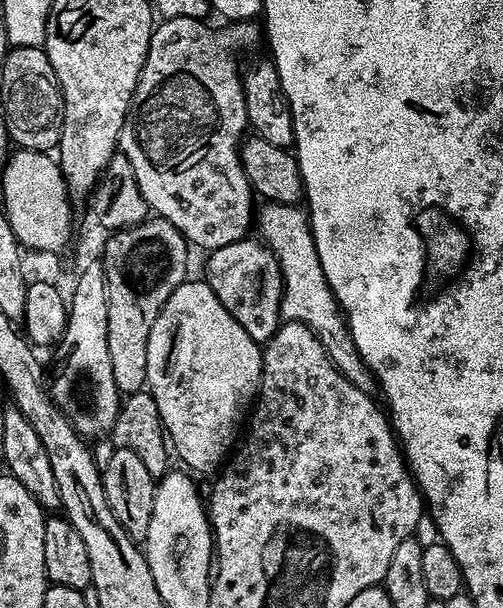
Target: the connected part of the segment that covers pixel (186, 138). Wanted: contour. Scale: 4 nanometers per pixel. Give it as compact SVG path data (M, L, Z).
M164 19L153 28L146 63L122 123L118 146L134 167L134 179L138 179L149 210L169 221L185 241L205 251L245 240L248 228L254 225L252 185L240 166L240 146L249 128L242 65L236 62L232 49L244 49L262 37L261 26L255 20L233 21L225 24L225 29L211 29L208 23L204 19Z

